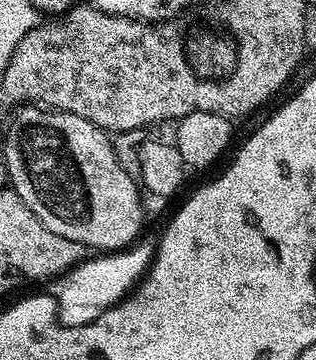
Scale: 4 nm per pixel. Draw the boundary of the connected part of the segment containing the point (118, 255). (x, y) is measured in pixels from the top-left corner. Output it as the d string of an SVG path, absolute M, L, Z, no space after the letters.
M142 235L132 246L124 250L107 252L86 259L79 266L74 266L68 273L52 281L49 292L57 301L58 319L63 322L75 322L83 317L94 318L103 309L116 305L126 297L140 282L152 266L156 257L156 237Z

